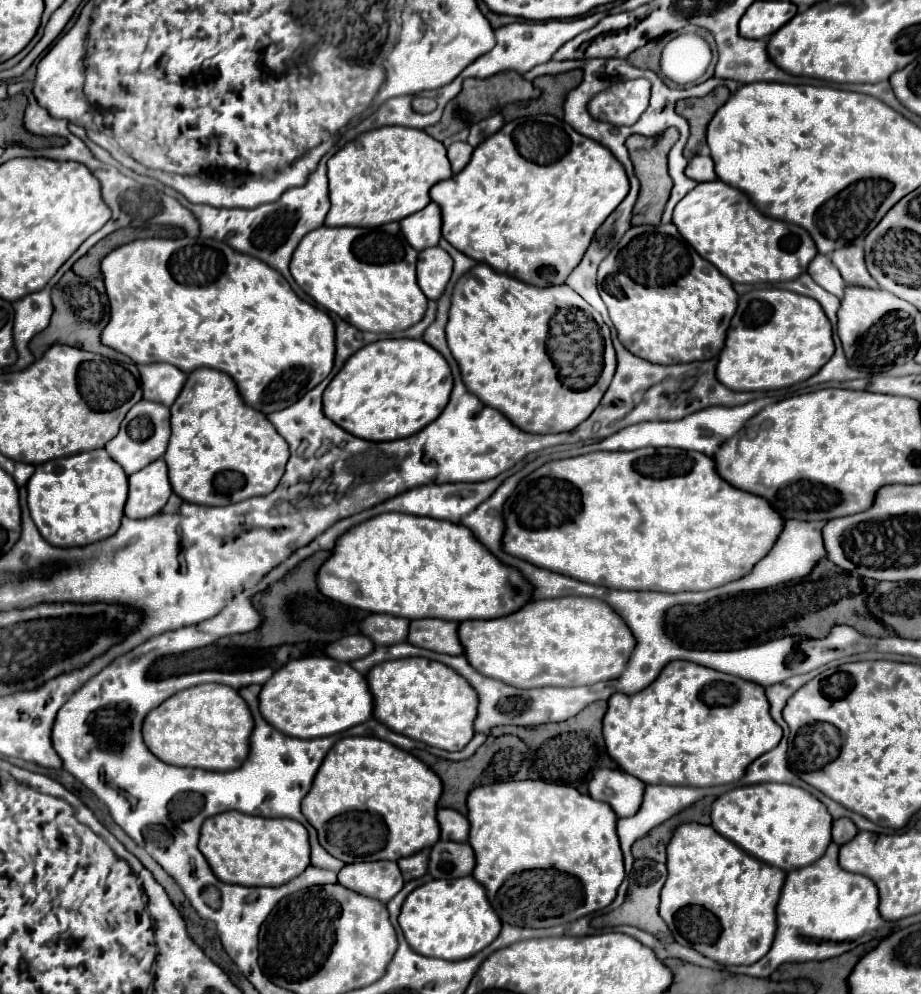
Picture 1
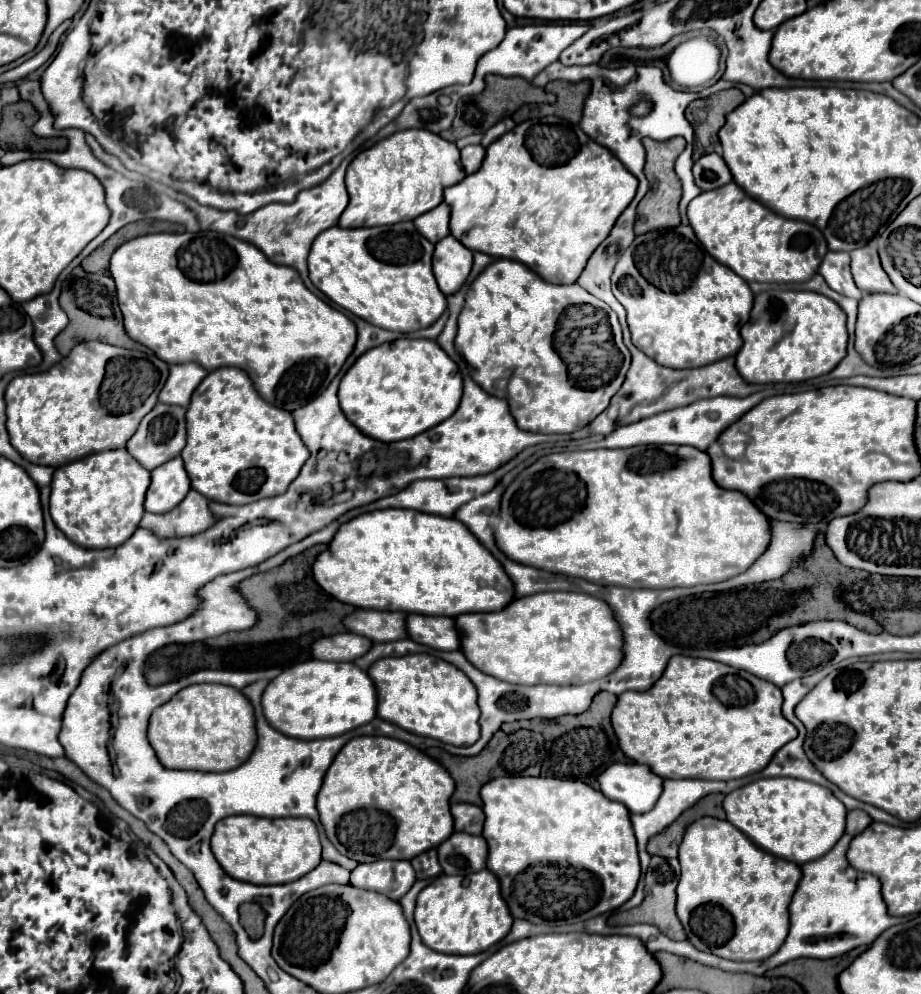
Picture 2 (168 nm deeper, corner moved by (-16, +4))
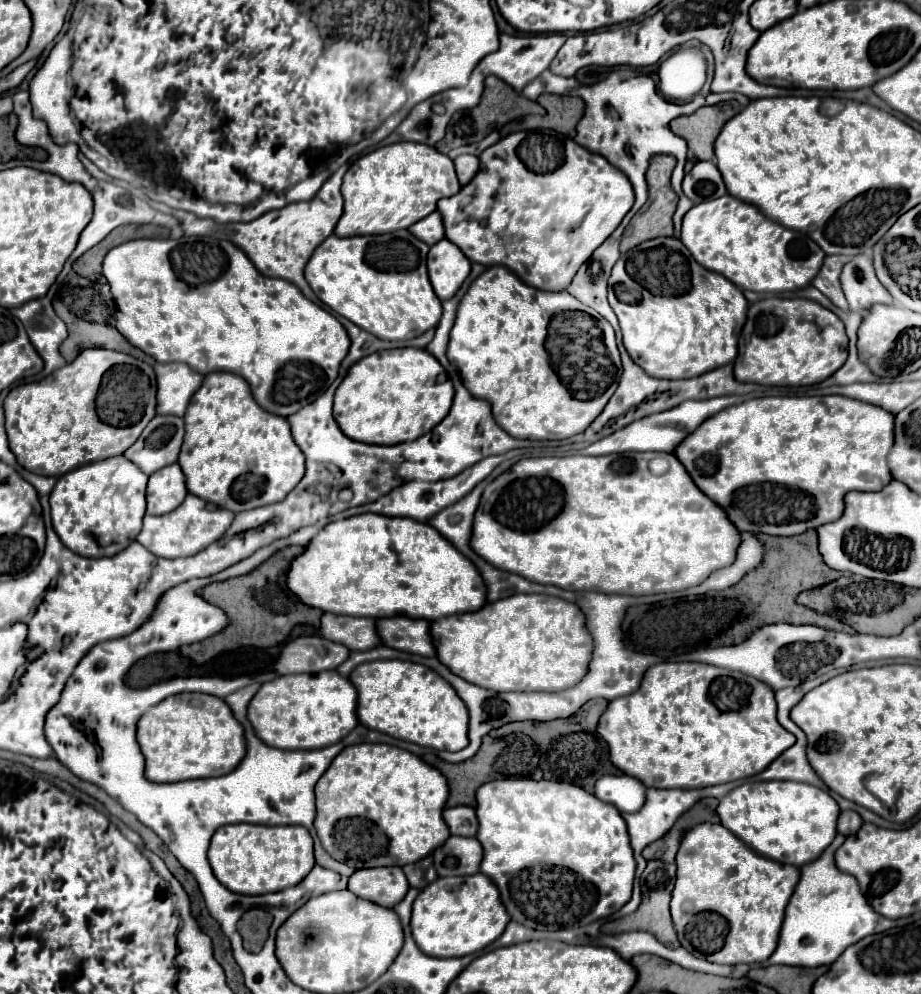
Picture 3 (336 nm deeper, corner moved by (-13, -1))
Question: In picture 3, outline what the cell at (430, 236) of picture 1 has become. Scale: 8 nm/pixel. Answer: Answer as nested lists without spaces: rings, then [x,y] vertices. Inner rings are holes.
[[[435,210],[429,216],[425,216],[423,220],[419,220],[417,224],[413,224],[409,228],[409,232],[413,232],[417,238],[421,238],[425,244],[433,246],[437,244],[441,238],[445,238],[445,230],[443,230],[443,220],[441,214]]]

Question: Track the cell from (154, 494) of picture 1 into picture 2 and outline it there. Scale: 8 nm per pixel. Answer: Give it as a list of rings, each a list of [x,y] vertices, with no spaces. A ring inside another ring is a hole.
[[[174,457],[152,471],[152,483],[146,493],[144,509],[150,513],[166,513],[174,509],[188,491],[190,479],[184,471],[182,457]]]

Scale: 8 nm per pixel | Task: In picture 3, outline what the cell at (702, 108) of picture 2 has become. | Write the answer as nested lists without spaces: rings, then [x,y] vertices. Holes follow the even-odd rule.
[[[723,102],[715,106],[699,108],[689,116],[675,118],[669,126],[671,132],[687,142],[689,162],[713,160],[713,142],[729,118],[741,110],[739,102]]]

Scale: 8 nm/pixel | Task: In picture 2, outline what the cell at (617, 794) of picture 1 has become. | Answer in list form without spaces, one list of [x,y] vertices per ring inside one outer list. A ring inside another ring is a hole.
[[[612,763],[600,777],[600,791],[624,803],[630,813],[646,813],[662,793],[662,779],[640,763]]]

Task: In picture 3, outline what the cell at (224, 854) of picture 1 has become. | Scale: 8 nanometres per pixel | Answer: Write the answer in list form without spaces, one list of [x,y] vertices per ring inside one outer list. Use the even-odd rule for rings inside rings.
[[[221,826],[211,838],[209,862],[215,878],[235,894],[259,896],[299,884],[315,866],[313,838],[303,826]]]

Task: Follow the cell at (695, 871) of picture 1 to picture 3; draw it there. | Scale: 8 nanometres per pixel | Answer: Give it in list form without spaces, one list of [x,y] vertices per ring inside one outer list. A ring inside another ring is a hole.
[[[699,824],[685,834],[676,854],[677,865],[671,916],[677,938],[689,954],[715,964],[753,964],[765,962],[777,948],[785,906],[799,882],[799,868],[773,862],[753,852],[733,832],[721,824]]]

